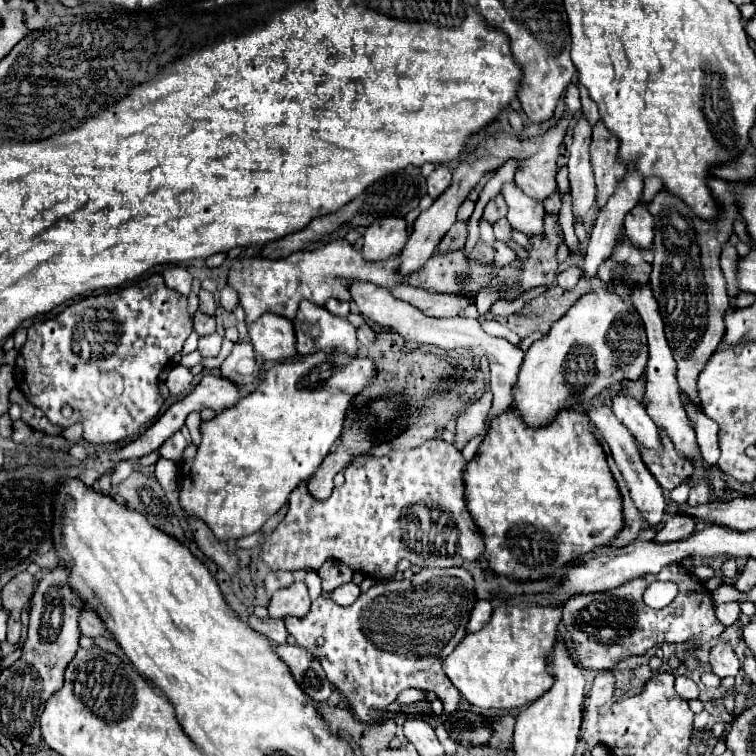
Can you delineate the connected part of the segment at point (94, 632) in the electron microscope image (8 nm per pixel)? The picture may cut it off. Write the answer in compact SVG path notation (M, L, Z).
M90 607L82 609L82 613L80 613L80 633L86 637L98 637L98 635L106 633L104 621Z

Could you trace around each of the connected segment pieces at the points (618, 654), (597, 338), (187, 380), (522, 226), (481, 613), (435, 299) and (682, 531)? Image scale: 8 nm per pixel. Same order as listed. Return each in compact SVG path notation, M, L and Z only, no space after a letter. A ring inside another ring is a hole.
M672 565L664 567L664 571L658 575L644 575L644 579L632 579L632 583L624 583L624 587L616 587L612 591L578 595L568 599L562 609L562 623L574 641L574 649L580 655L580 663L592 671L610 671L620 663L620 659L626 659L630 655L644 655L654 645L680 643L684 639L684 631L688 631L686 641L690 641L700 625L700 613L692 581L698 579L692 577L682 565ZM660 579L676 581L678 597L664 609L656 611L644 605L642 593L652 581ZM684 611L692 613L684 615Z
M592 289L552 325L546 337L528 349L514 391L512 409L516 409L528 425L540 427L552 421L560 409L586 407L608 385L636 381L644 373L646 363L646 333L632 303L610 289ZM624 319L632 321L628 321L624 333L620 333L618 325Z
M176 365L168 375L166 387L168 387L170 395L184 395L192 387L192 381L194 381L194 377L192 377L190 369L184 365Z
M506 183L502 187L502 195L508 203L510 225L528 237L538 237L544 231L542 229L544 207L540 203L536 203L534 199L530 199L528 195L524 195L516 187L516 183Z
M478 601L476 607L472 609L472 615L470 615L470 621L468 621L468 633L482 629L490 621L490 615L492 615L490 601Z
M398 285L392 289L392 295L414 305L416 309L424 311L424 315L430 317L454 317L474 301L468 297L456 297L456 295L436 295L428 293L424 289L408 287L408 285Z
M676 513L674 517L670 517L664 527L654 535L654 543L672 543L672 541L680 541L684 537L688 537L694 531L696 521L688 515Z

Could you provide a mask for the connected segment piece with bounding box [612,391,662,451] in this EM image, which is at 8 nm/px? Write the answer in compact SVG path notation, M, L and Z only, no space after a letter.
M618 391L612 397L612 411L628 427L628 431L634 435L638 443L646 445L648 449L656 449L656 451L662 449L658 429L654 421L648 417L648 413L644 411L644 405L640 401L636 401L632 395Z

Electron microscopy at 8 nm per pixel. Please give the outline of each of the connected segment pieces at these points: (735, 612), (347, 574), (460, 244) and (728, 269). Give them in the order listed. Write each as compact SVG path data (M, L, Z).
M728 602L715 605L716 617L725 626L730 626L739 618L740 603Z
M328 561L318 569L318 575L322 579L322 589L326 593L334 591L336 587L340 587L344 583L350 583L352 573L354 571L350 567L344 567L344 563L336 563L336 561Z
M456 221L454 227L444 235L444 239L438 245L438 251L454 251L454 249L464 249L468 239L468 223L466 221Z
M724 243L724 251L722 251L722 257L720 257L720 263L722 263L722 273L726 277L726 283L728 283L728 291L730 291L730 297L734 297L738 293L738 287L736 287L736 259L738 259L738 253L736 253L736 247L730 245L730 243Z

